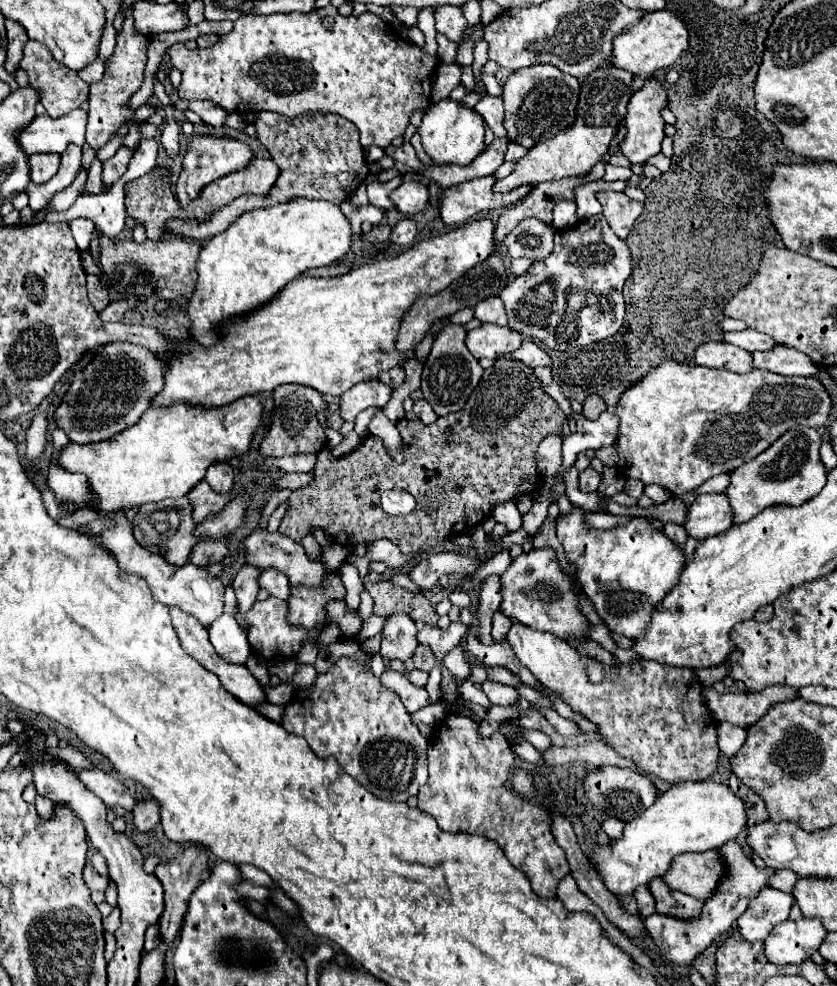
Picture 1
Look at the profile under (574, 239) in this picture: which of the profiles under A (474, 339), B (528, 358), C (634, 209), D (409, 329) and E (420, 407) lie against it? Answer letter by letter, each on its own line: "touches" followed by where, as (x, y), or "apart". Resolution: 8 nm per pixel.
A: touches (514, 331)
B: touches (532, 340)
C: touches (612, 227)
D: touches (504, 287)
E: apart

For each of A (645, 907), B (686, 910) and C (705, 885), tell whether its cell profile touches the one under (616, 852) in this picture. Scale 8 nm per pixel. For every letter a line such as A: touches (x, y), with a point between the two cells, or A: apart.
A: touches (638, 887)
B: touches (654, 878)
C: touches (687, 852)

